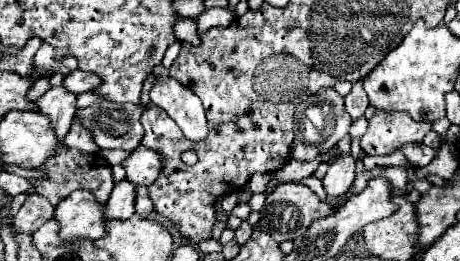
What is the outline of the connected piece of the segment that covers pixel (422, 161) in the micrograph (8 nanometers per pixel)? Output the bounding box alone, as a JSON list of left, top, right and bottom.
[401,143,435,167]

